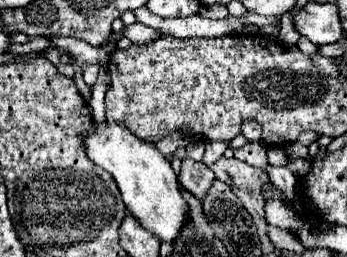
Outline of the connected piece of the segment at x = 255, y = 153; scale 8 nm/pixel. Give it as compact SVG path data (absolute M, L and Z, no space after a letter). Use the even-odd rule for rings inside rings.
M258 141L258 143L244 145L244 147L240 147L240 149L234 149L234 157L236 157L236 159L242 159L242 161L246 161L246 163L252 163L252 167L266 169L266 167L268 167L266 149L268 149L268 145L266 145L264 141Z

